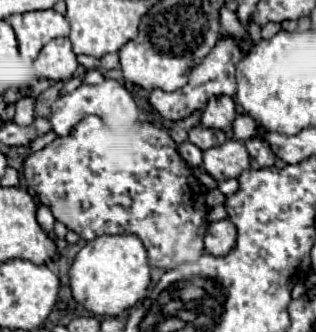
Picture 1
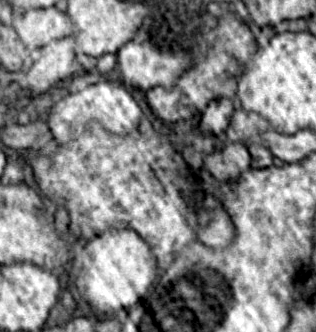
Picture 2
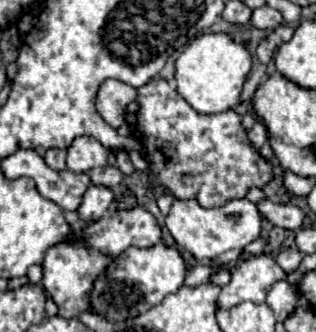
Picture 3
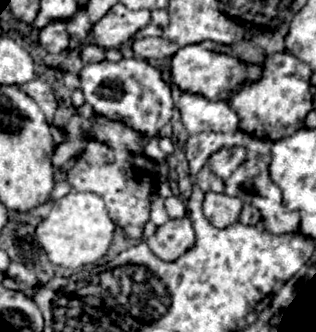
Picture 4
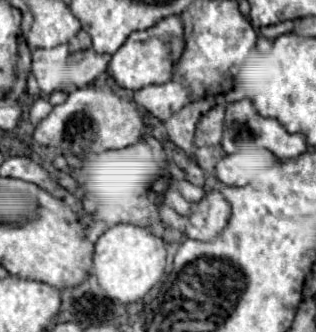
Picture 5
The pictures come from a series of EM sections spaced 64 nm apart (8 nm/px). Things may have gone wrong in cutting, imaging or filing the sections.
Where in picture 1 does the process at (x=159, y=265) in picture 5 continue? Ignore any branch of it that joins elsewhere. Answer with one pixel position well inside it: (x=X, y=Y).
(x=111, y=274)

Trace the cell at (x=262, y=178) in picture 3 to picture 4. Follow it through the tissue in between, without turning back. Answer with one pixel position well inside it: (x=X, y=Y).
(x=112, y=165)

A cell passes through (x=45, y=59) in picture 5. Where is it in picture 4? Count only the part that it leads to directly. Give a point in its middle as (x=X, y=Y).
(x=118, y=25)

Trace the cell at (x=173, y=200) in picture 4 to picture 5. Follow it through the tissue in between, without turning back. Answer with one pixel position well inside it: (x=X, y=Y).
(x=191, y=193)

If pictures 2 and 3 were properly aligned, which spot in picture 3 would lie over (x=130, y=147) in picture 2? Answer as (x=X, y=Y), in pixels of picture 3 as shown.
(x=183, y=189)

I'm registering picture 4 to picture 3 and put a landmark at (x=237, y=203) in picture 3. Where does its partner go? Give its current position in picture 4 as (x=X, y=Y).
(x=100, y=100)

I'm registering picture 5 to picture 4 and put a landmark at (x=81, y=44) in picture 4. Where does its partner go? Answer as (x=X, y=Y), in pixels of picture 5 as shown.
(x=27, y=105)

